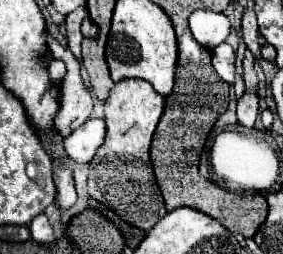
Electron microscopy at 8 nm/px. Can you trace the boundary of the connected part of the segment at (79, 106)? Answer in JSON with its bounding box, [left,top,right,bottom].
[45,33,93,137]

